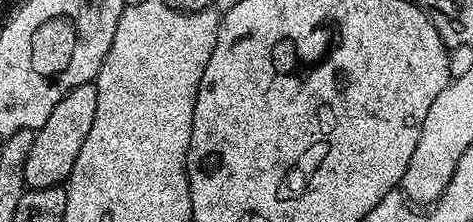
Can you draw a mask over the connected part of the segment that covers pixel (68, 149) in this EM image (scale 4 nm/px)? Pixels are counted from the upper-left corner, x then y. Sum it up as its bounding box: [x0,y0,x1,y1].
[24,84,98,189]

